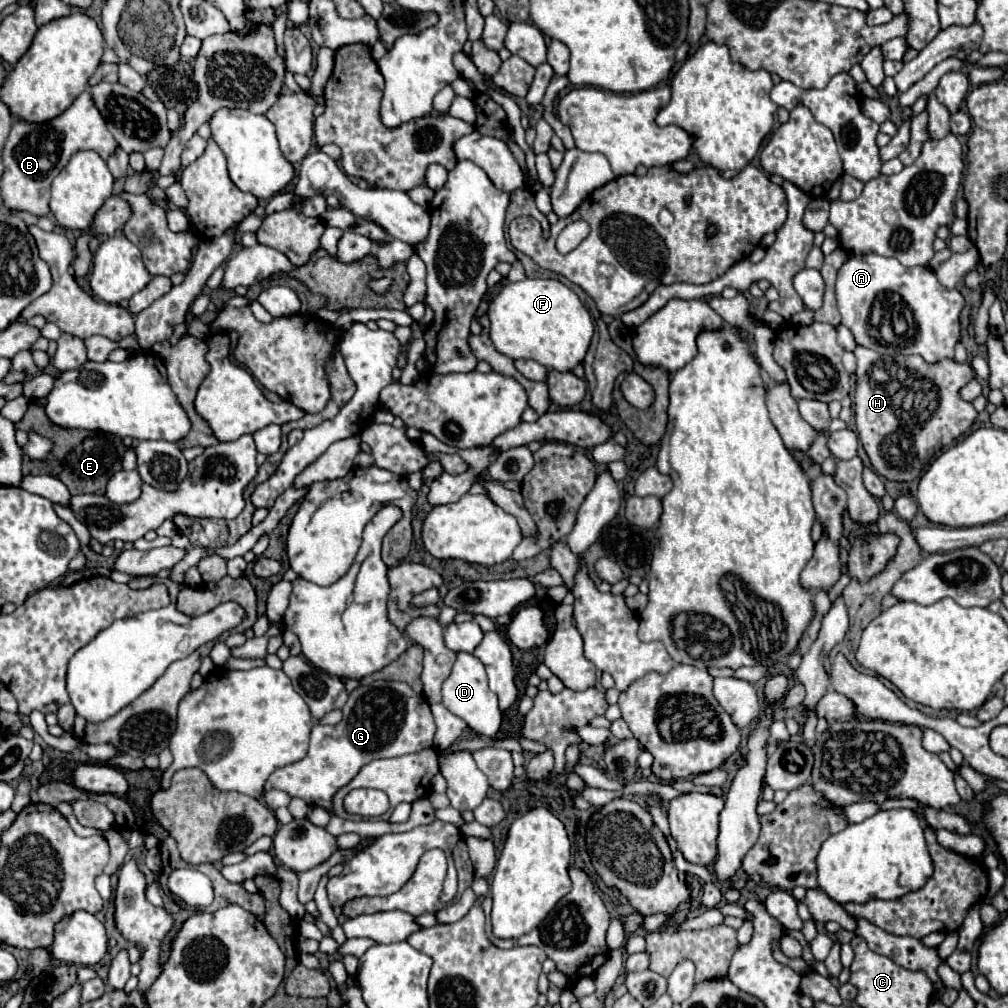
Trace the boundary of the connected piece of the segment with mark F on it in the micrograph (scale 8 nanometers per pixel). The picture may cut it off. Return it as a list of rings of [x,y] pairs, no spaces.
[[[526,278],[506,284],[488,308],[490,338],[496,350],[512,360],[532,358],[548,370],[572,372],[584,360],[594,324],[578,296],[560,280]]]

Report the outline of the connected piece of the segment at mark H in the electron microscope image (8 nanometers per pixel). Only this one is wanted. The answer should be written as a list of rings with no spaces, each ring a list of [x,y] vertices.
[[[856,346],[854,356],[856,356],[856,372],[854,372],[856,430],[876,474],[896,482],[910,482],[918,478],[934,456],[940,456],[944,448],[952,446],[974,424],[978,416],[976,408],[970,402],[960,398],[960,388],[974,378],[974,370],[970,362],[960,364],[956,360],[944,358],[940,362],[930,364],[930,362],[924,362],[924,358],[920,358],[918,354],[882,356],[882,354],[876,354],[876,350],[870,350],[864,346]]]

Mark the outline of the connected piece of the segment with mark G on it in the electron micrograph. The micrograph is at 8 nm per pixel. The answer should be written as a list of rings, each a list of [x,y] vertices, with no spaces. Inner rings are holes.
[[[376,680],[370,686],[358,686],[342,706],[342,720],[336,726],[314,724],[308,754],[294,764],[274,770],[264,790],[284,790],[290,796],[302,798],[306,804],[330,810],[334,792],[346,786],[364,764],[376,758],[404,756],[432,748],[434,732],[436,724],[428,702],[406,682]]]

